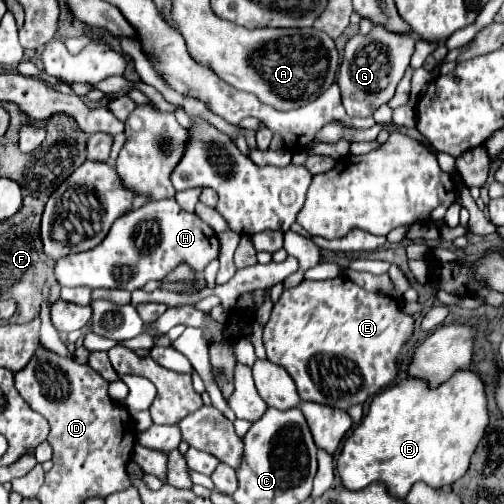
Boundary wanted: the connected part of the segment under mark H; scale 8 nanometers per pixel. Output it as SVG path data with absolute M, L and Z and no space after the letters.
M176 200L148 202L128 216L118 218L108 236L96 248L56 260L54 278L60 286L68 288L88 286L132 292L150 280L162 280L180 262L188 262L200 274L212 260L218 258L218 246L216 232L196 214L182 210Z

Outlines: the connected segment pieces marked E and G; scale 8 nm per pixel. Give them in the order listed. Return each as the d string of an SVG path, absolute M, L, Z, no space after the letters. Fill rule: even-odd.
M338 276L324 282L302 280L298 286L284 290L272 308L272 316L264 326L264 346L270 362L286 368L298 386L302 400L320 402L332 408L348 410L352 404L366 402L378 390L394 382L398 374L396 356L410 338L414 318L404 314L398 302L380 292L368 292L350 282L348 276Z
M374 24L366 36L358 32L348 40L336 78L342 92L342 104L348 114L372 116L374 110L378 110L394 96L394 90L414 54L414 42L416 38L412 38L412 34L392 32L382 24Z

